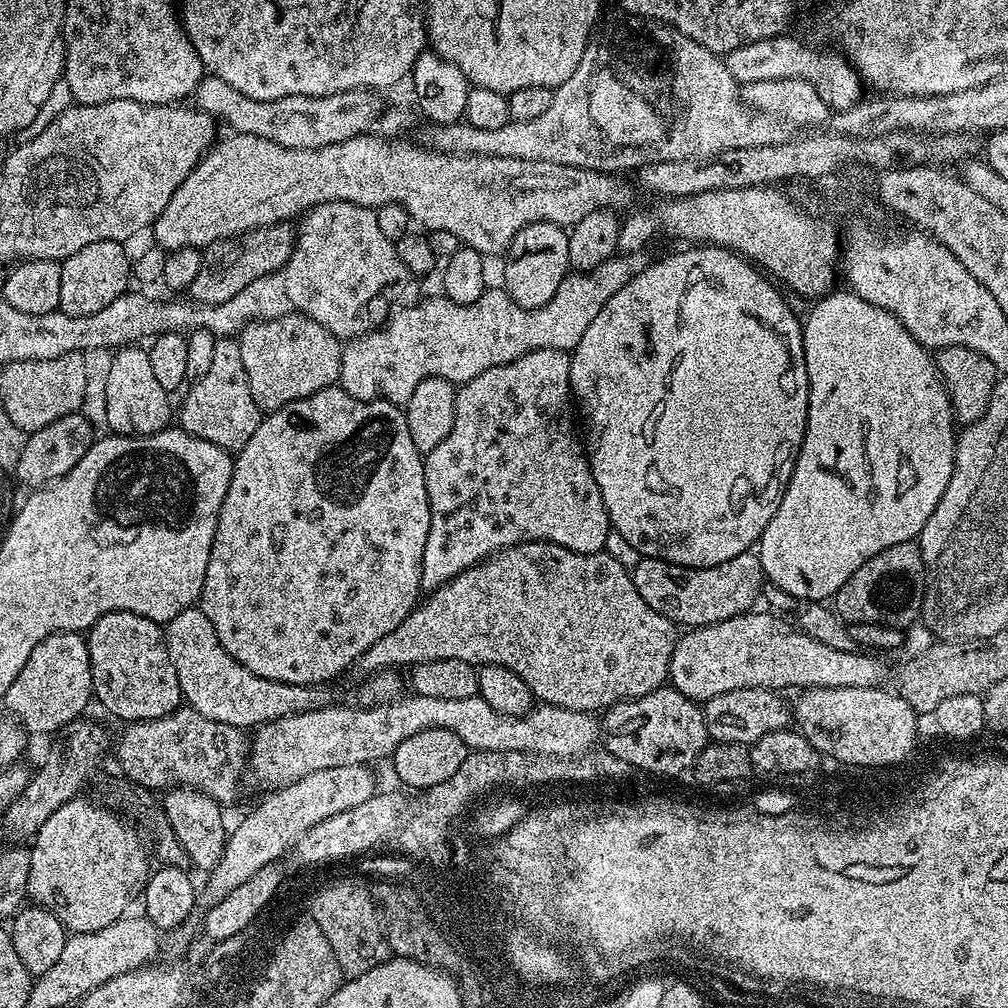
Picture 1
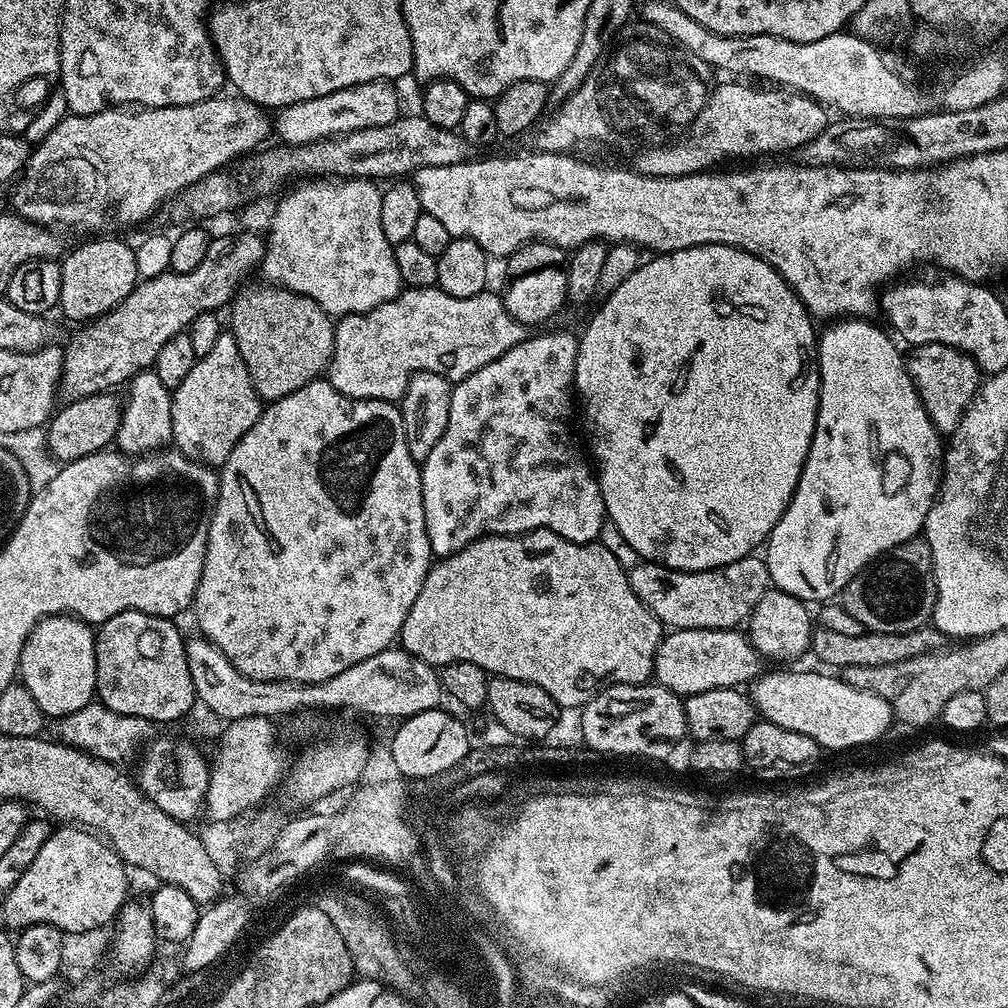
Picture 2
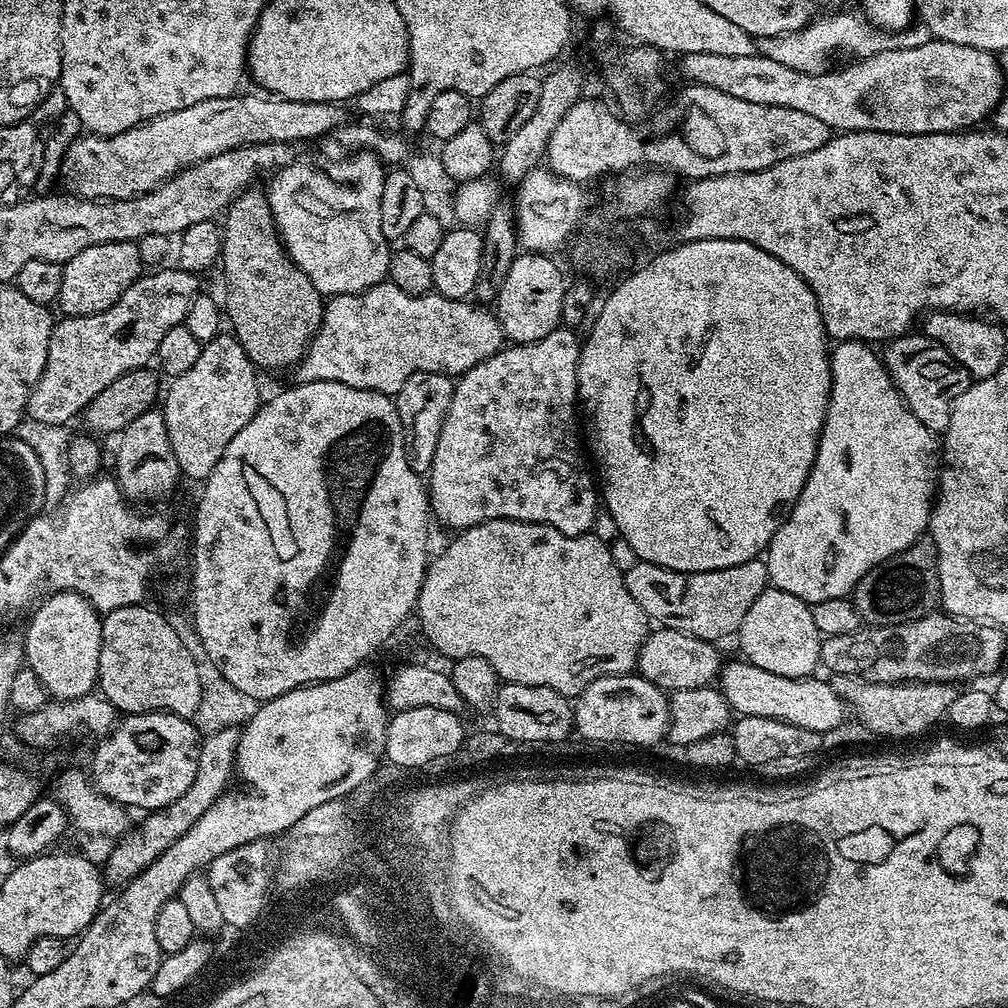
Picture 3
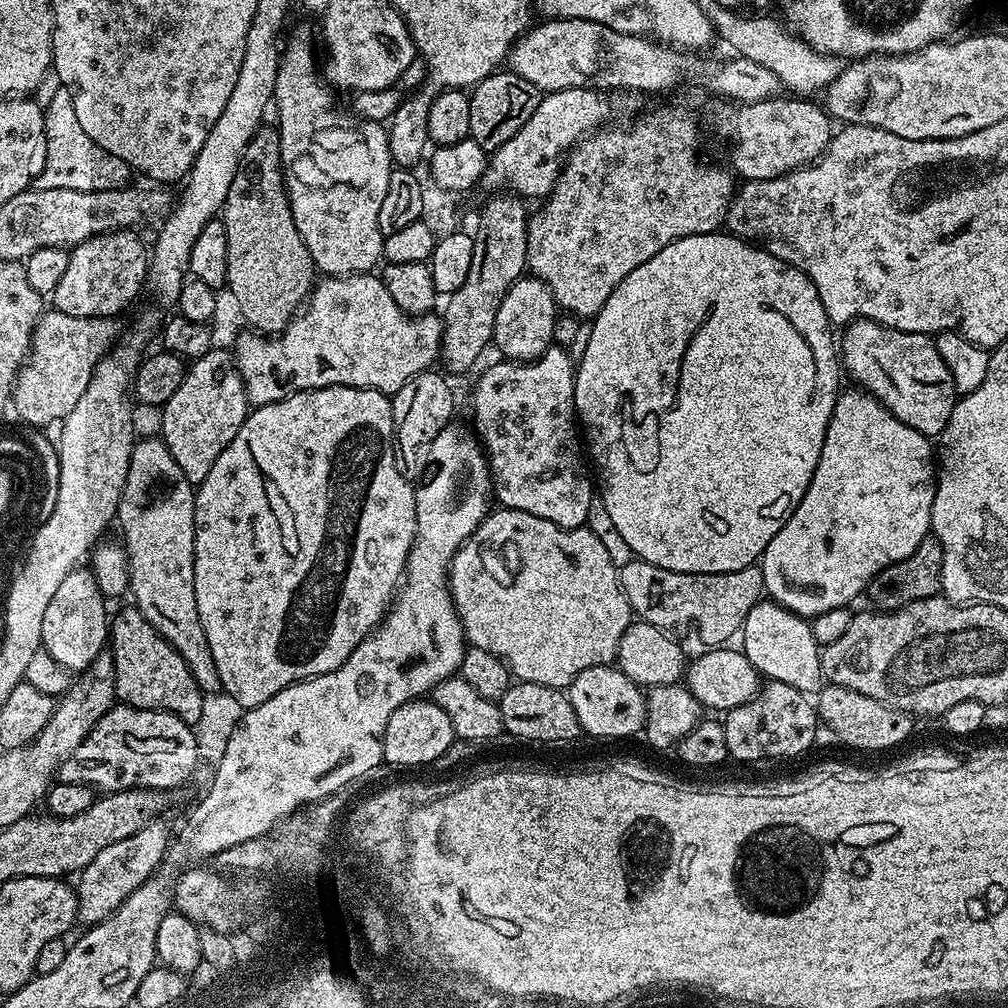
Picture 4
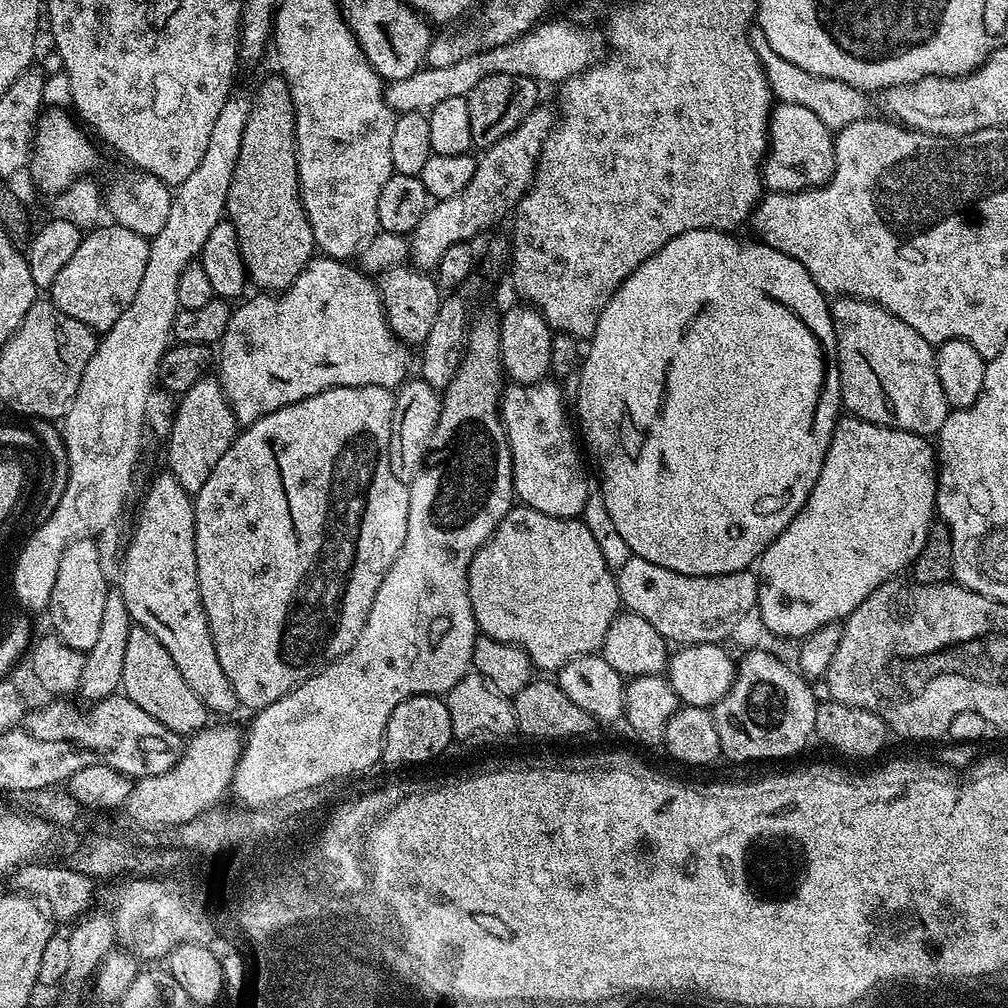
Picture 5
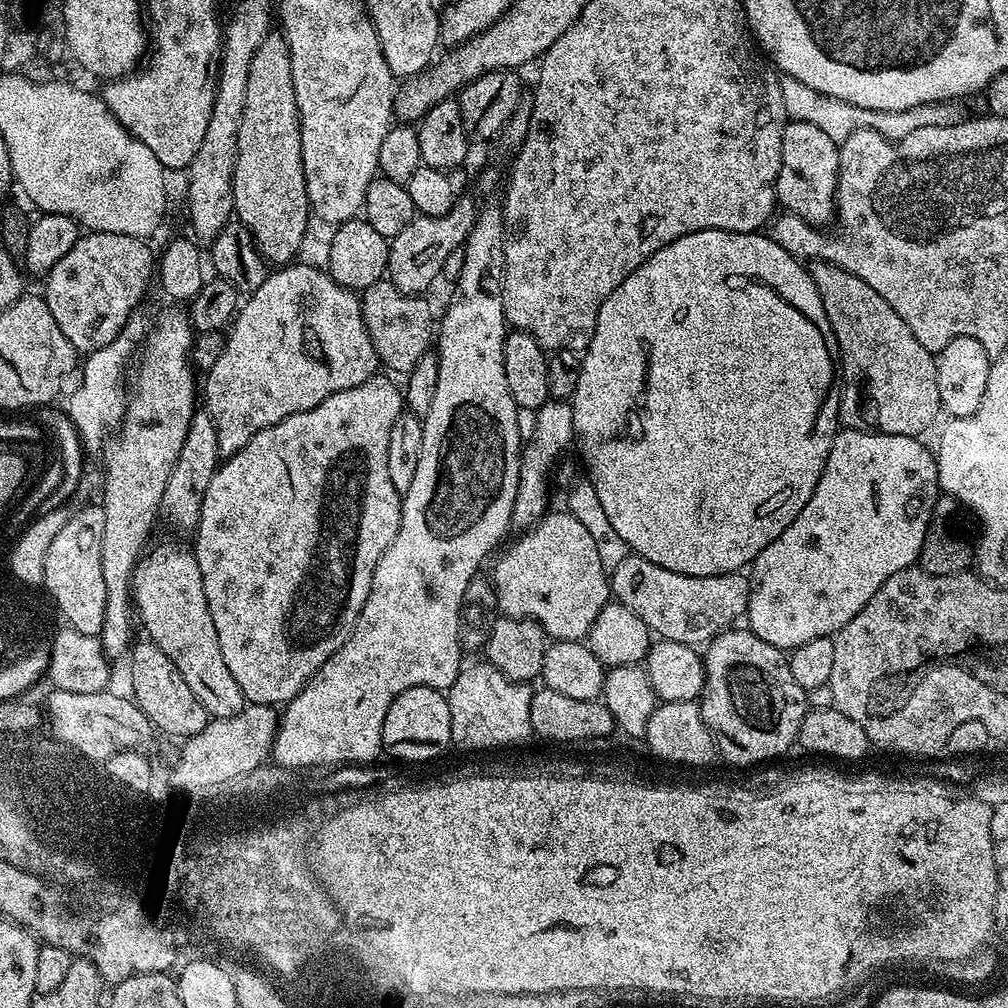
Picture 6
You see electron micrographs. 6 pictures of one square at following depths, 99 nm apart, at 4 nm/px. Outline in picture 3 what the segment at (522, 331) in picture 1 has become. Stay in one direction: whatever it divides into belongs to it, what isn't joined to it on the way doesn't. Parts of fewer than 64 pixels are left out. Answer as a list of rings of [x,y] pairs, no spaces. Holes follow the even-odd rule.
[[[390,282],[375,284],[358,294],[333,296],[325,303],[320,330],[304,351],[304,359],[294,369],[300,382],[329,380],[346,386],[368,388],[384,396],[395,397],[402,390],[406,378],[415,372],[440,372],[444,376],[459,378],[478,362],[490,358],[505,347],[506,337],[495,311],[476,302],[451,300],[445,296],[425,294],[415,296]]]

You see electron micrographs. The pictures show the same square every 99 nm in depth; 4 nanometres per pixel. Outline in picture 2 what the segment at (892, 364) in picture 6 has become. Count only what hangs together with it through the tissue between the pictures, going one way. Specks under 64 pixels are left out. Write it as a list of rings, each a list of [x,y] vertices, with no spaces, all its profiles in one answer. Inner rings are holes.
[[[917,344],[907,353],[906,363],[920,401],[924,404],[926,414],[930,414],[930,422],[934,422],[936,431],[951,434],[958,430],[965,410],[982,383],[980,367],[962,350],[945,344]]]

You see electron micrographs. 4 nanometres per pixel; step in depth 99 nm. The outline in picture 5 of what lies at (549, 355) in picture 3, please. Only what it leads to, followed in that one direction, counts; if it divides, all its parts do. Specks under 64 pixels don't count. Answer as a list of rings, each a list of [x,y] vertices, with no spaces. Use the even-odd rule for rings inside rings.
[[[545,378],[537,384],[512,382],[503,389],[500,417],[504,419],[512,451],[512,491],[515,499],[525,508],[570,520],[583,513],[590,489],[588,472],[580,457],[581,445],[573,425],[572,428],[568,425],[570,412],[564,409],[564,405],[566,399],[555,379]]]

